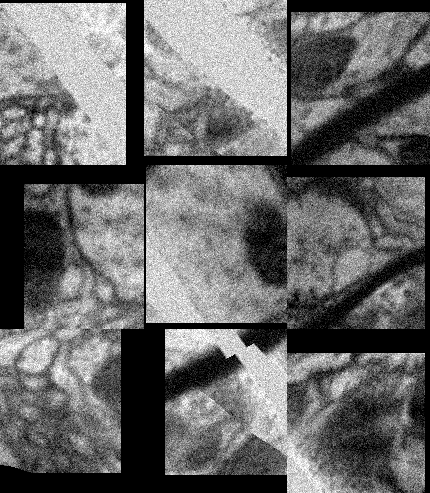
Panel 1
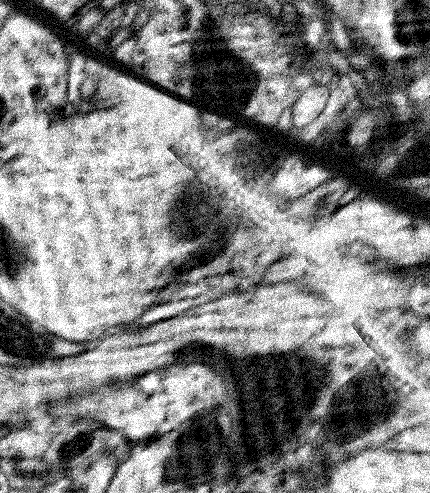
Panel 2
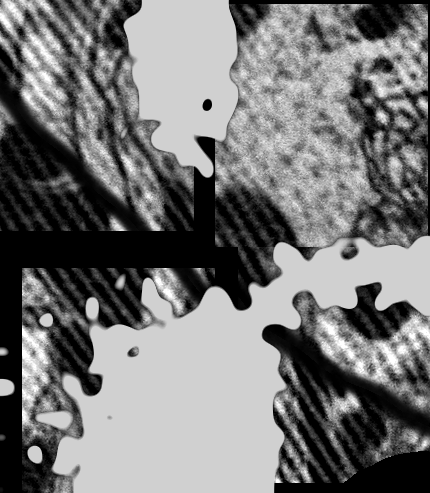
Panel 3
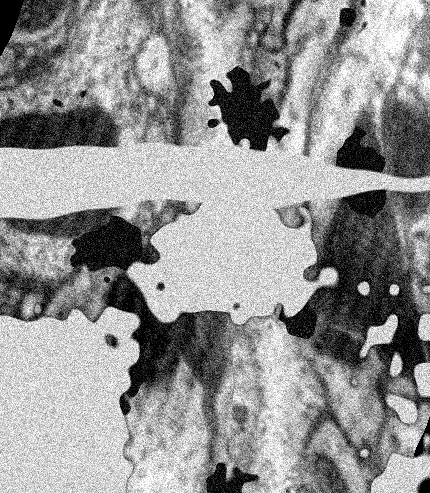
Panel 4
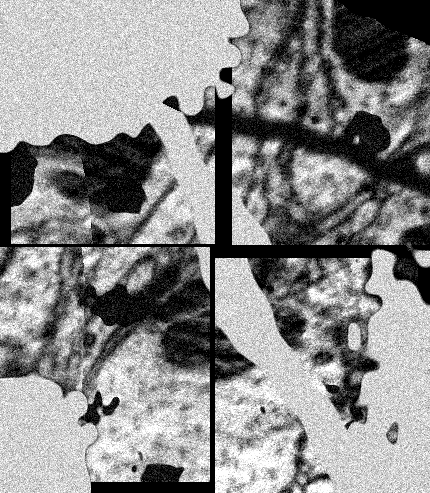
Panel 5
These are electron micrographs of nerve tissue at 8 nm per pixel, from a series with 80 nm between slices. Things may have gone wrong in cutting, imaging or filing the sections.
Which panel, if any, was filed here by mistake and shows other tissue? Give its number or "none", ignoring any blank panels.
none

